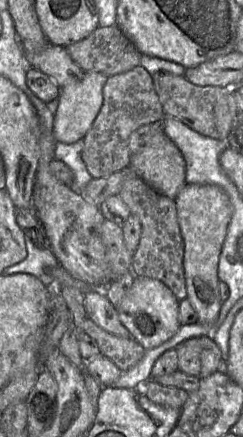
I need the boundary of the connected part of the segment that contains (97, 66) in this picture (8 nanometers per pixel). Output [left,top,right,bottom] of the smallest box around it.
[67,25,142,77]

